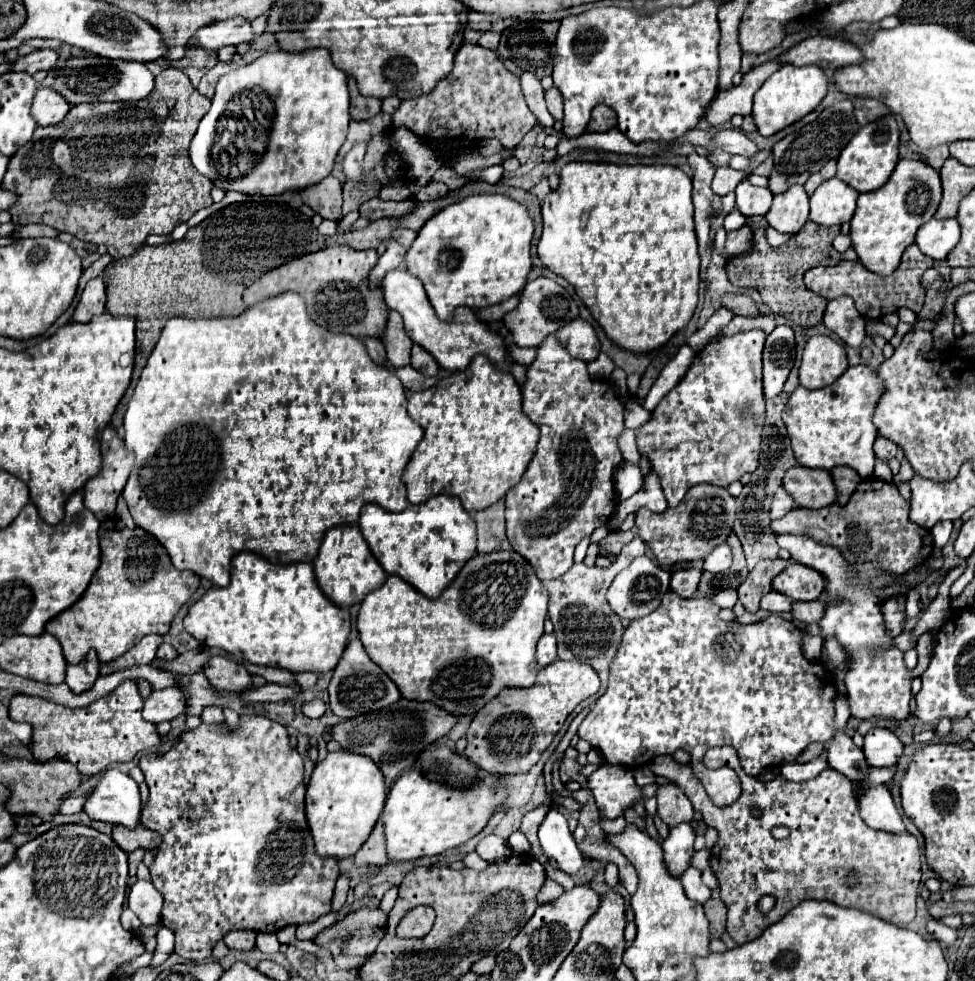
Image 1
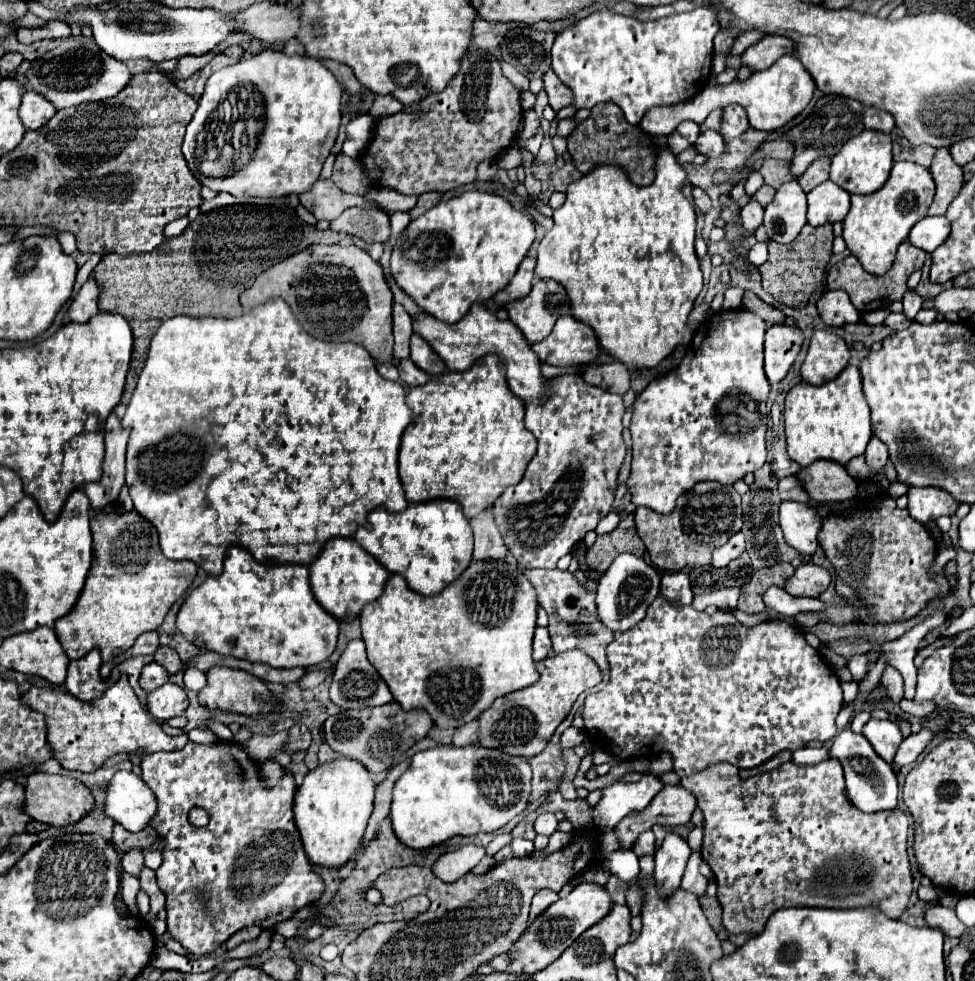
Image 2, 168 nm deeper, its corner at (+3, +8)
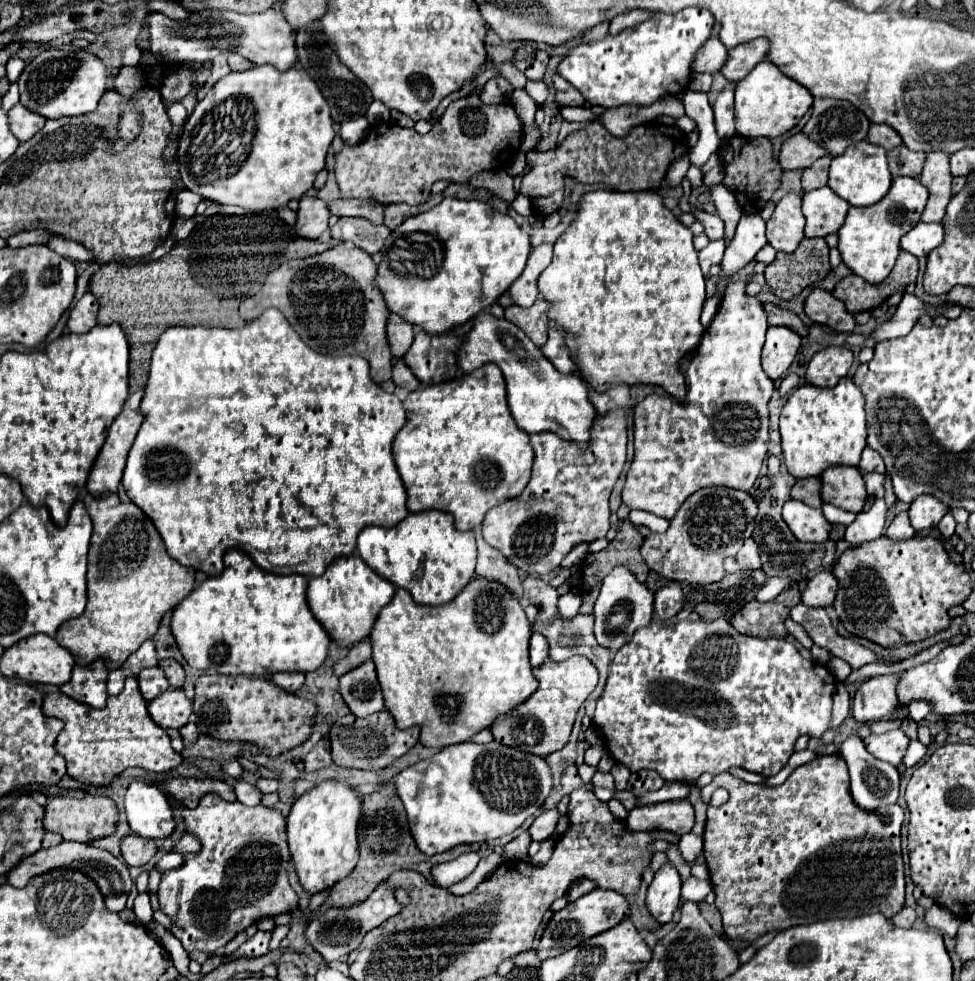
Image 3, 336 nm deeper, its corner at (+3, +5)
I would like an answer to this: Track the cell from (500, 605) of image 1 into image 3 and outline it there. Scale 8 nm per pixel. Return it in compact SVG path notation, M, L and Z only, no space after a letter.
M475 577L451 603L439 609L419 605L409 591L395 589L393 599L381 609L369 635L387 711L393 715L399 729L419 725L419 741L427 747L441 749L453 743L471 741L471 737L481 729L487 729L497 715L511 711L537 689L539 683L531 673L533 667L529 663L529 637L531 623L521 601L499 581Z

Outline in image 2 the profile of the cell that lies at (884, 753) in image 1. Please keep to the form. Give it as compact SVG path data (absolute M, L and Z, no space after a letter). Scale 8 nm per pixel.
M871 718L863 728L863 736L871 742L873 750L889 764L893 762L895 752L897 752L899 744L903 742L903 734L901 734L899 726L891 720Z

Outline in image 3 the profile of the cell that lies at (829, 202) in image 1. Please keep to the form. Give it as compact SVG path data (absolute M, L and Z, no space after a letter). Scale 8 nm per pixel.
M821 187L803 195L803 215L807 219L807 237L825 237L837 233L847 217L849 203L831 187Z

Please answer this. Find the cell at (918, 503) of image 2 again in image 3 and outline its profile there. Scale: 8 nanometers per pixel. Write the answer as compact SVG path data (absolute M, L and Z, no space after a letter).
M921 495L911 503L909 519L911 519L911 525L915 531L923 531L923 529L935 527L947 511L949 509L939 499L935 499L931 495Z

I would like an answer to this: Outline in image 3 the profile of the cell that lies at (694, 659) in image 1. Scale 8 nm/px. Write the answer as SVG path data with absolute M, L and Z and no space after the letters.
M681 619L675 625L665 625L661 621L653 621L645 629L637 629L633 633L633 641L629 645L623 645L613 661L611 661L611 673L607 677L607 685L603 695L597 699L593 725L601 729L605 747L617 759L619 763L627 765L631 771L639 769L655 769L665 781L681 781L681 783L695 783L695 779L703 773L723 773L731 767L741 767L753 773L761 775L775 775L781 771L781 767L787 763L787 759L793 755L793 745L801 735L809 737L821 737L829 725L831 725L831 711L833 711L833 691L835 691L835 677L829 673L827 667L821 667L813 661L807 661L801 657L801 653L795 649L793 643L787 643L785 639L763 639L763 637L749 637L737 633L733 625L727 619L717 621L689 621Z

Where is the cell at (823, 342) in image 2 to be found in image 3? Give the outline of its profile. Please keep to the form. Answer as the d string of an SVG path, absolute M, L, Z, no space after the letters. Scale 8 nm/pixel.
M823 347L813 355L807 365L807 383L815 387L835 387L841 377L847 375L853 363L853 353L847 347Z

